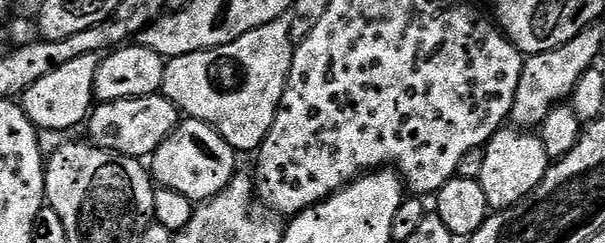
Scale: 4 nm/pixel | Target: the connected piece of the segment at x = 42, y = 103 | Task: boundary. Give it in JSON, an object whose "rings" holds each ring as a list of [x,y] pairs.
{"rings":[[[83,54],[83,58],[71,58],[67,66],[51,70],[51,74],[39,78],[35,86],[31,86],[21,95],[19,103],[25,109],[25,116],[35,129],[69,132],[76,124],[84,125],[88,121],[90,111],[95,104],[93,87],[98,63],[98,54]]]}

